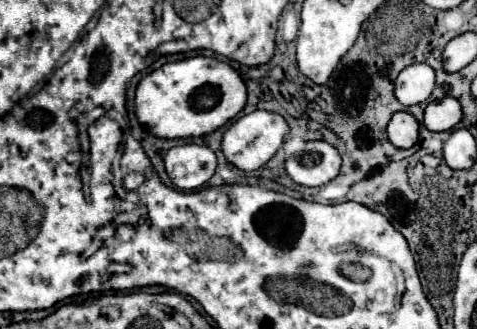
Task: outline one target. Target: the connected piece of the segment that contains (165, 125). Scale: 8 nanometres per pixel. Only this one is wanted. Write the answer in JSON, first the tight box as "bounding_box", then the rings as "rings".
{"bounding_box":[135,55,245,137],"rings":[[[197,55],[165,63],[157,71],[145,75],[135,89],[135,115],[155,137],[201,137],[233,119],[245,107],[245,101],[245,83],[231,65]]]}

